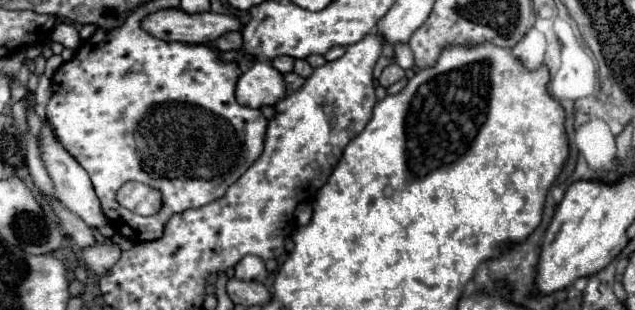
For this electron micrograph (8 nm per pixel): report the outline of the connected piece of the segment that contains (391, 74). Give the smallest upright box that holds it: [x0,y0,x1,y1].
[380,63,404,87]

